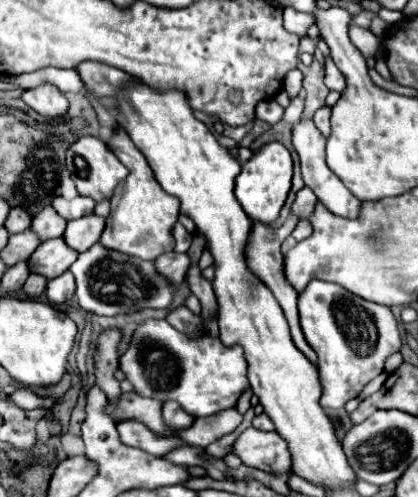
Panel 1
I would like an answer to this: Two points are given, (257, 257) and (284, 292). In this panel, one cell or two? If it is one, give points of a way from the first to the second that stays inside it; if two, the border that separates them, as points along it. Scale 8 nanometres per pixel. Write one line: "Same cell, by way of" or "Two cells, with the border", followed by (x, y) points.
Same cell, by way of (274, 270)

